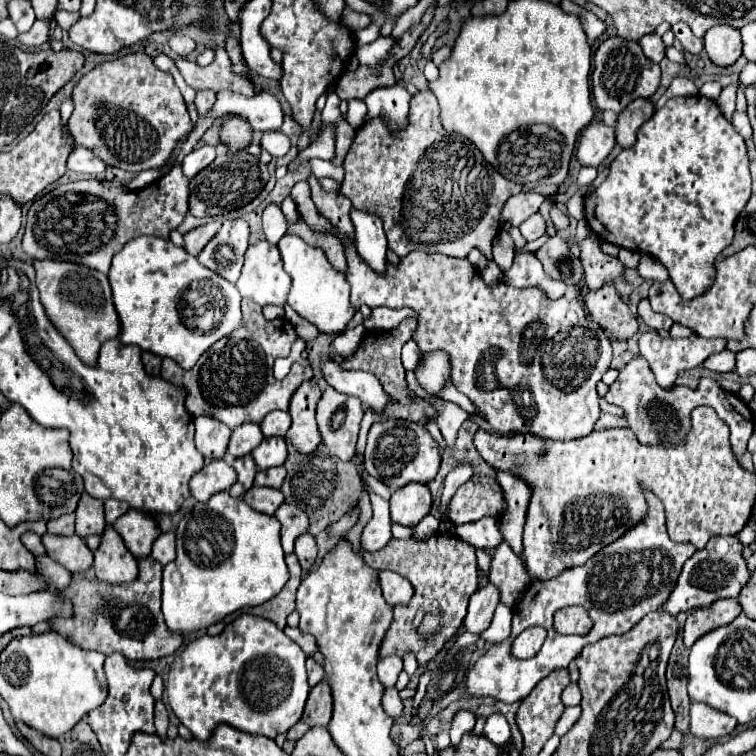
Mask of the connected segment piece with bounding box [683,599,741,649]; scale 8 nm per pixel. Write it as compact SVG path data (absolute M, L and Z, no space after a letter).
M719 599L711 603L709 607L695 609L689 613L687 623L685 623L685 647L689 649L701 635L729 625L737 615L741 613L741 607L735 599Z

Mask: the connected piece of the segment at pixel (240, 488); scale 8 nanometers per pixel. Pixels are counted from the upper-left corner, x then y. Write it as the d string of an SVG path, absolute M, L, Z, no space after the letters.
M247 455L247 457L235 459L233 467L237 471L237 481L231 485L229 493L233 497L241 497L241 495L245 495L253 487L253 479L255 479L255 473L257 473L257 465L251 459L251 455Z

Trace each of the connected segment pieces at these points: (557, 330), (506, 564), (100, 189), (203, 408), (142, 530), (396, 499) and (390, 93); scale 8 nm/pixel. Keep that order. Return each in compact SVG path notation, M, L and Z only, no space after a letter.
M299 181L299 183L297 183L297 187L291 191L291 199L295 201L297 211L301 213L301 219L311 227L311 231L315 231L315 233L331 233L331 235L335 235L335 237L343 243L343 251L345 251L345 255L347 255L347 271L345 271L345 277L347 277L347 281L349 281L349 285L351 285L351 303L353 303L355 307L367 305L367 307L371 307L371 309L381 307L381 305L387 305L387 307L393 307L393 309L395 309L395 307L411 307L419 317L418 325L412 338L415 340L415 343L419 345L421 353L447 351L447 355L449 355L449 359L451 359L451 381L453 381L453 385L457 387L457 391L461 391L463 395L467 395L467 397L477 405L479 413L483 415L485 423L487 423L491 429L501 431L501 433L505 433L505 431L529 431L529 433L533 433L533 435L537 435L537 437L541 437L541 439L561 439L561 441L565 441L565 439L575 439L575 437L585 437L585 435L589 435L589 433L593 431L593 427L595 427L595 423L597 423L597 419L599 419L599 413L601 413L601 409L599 409L599 395L597 395L597 391L595 391L595 385L597 385L597 381L601 381L603 373L609 369L609 363L611 363L611 343L609 343L609 337L605 335L605 331L603 331L595 321L591 321L591 319L585 315L585 309L583 309L583 305L581 305L577 299L567 299L567 297L563 297L563 299L557 299L557 301L549 301L537 287L517 289L517 287L507 285L505 281L499 281L495 287L489 287L489 285L483 281L481 273L479 273L467 259L451 259L451 257L441 255L441 253L429 255L429 253L425 253L425 251L413 251L413 253L409 253L407 257L403 257L403 259L399 261L397 267L391 265L391 263L387 263L387 271L381 275L381 273L373 271L373 269L359 257L357 247L353 245L353 239L347 239L347 235L339 233L331 223L327 223L327 219L321 219L321 215L319 215L315 203L311 201L311 193L309 193L307 181Z
M505 541L493 553L489 581L499 587L501 603L509 607L515 607L515 603L521 601L523 593L527 591L527 585L531 583L525 563L511 551Z
M173 167L165 177L151 183L139 191L127 191L119 181L75 181L65 183L43 195L35 201L27 215L27 229L23 237L23 249L33 259L59 259L59 261L73 261L107 273L111 267L113 255L133 237L153 235L161 239L169 239L171 231L177 229L189 211L189 179L183 177L181 167Z
M251 299L241 301L241 313L241 327L209 347L193 369L185 371L171 359L163 359L161 369L161 377L165 381L185 389L185 407L193 417L211 415L231 429L247 421L259 423L267 413L275 409L287 411L289 399L295 389L303 381L313 379L311 367L297 363L291 367L289 377L285 377L283 381L277 381L273 377L273 361L277 357L287 357L293 341L297 339L293 325L285 317L267 321L261 315L261 307Z
M129 509L123 517L119 517L113 523L113 529L123 537L127 549L135 559L147 557L151 553L153 541L161 533L155 517L137 509Z
M409 483L391 495L393 523L415 527L431 509L431 493L427 485Z
M391 85L391 87L381 87L371 91L365 97L369 115L383 117L383 121L389 125L391 131L399 131L407 125L407 115L409 115L409 101L411 95L403 85Z

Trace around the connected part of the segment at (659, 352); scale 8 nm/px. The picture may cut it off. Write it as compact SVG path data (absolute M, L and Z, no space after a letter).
M649 331L649 333L643 333L639 337L639 355L649 361L651 369L653 369L653 373L657 377L657 383L667 389L667 387L675 385L677 373L681 369L687 371L687 369L693 369L697 365L703 365L703 361L709 355L723 351L725 343L727 343L727 339L703 339L703 337L695 335L695 333L691 337L687 337L687 339L673 339L673 337L663 339L663 337L659 337L657 331Z

